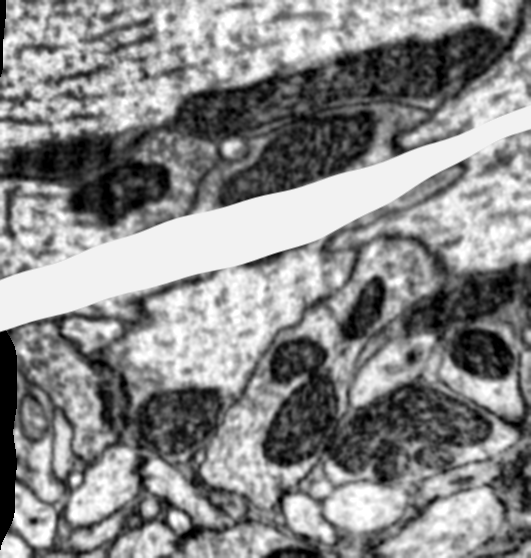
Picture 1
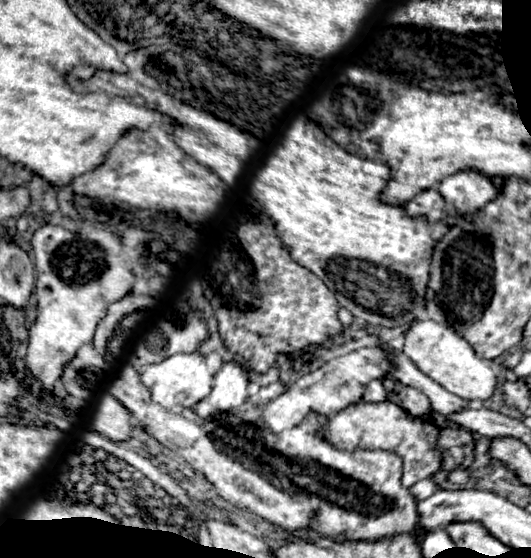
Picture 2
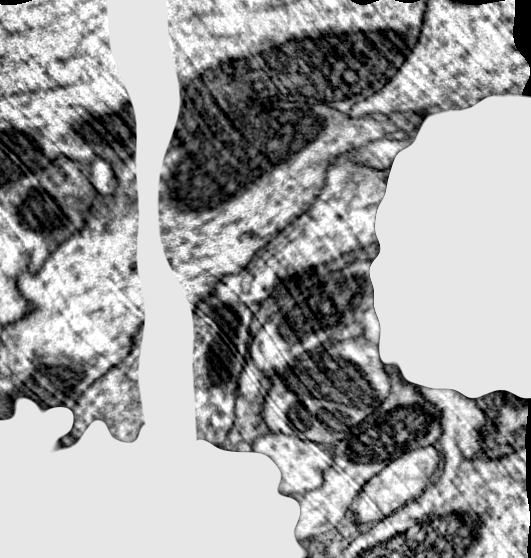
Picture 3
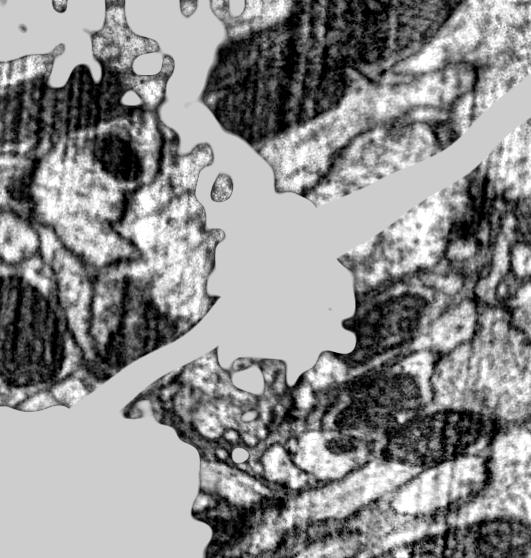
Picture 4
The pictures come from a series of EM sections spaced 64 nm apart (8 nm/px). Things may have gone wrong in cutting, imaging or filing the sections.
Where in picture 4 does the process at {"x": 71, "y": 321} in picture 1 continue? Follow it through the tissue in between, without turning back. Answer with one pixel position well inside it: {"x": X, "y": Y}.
{"x": 15, "y": 240}

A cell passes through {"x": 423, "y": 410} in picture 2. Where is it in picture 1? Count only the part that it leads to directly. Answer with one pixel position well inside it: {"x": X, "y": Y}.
{"x": 149, "y": 509}

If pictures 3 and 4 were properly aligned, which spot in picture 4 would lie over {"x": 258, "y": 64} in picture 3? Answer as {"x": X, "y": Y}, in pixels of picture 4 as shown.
{"x": 279, "y": 31}

